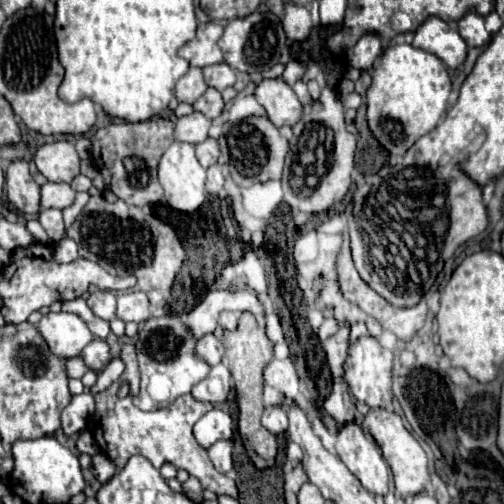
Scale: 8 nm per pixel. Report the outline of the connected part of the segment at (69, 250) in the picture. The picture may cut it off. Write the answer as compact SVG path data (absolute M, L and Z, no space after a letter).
M64 236L60 242L56 242L56 260L60 262L72 262L78 258L78 246L72 238Z

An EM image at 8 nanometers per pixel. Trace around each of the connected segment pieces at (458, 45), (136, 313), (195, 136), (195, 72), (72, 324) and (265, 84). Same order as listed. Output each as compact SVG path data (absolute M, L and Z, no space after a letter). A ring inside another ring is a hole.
M430 16L414 32L412 46L436 54L448 68L460 68L466 60L466 44L462 36L438 16Z
M144 292L118 294L116 316L124 322L144 322L150 318L150 302Z
M194 112L190 116L182 116L176 122L174 140L188 142L188 144L204 142L208 138L208 128L210 128L210 120L200 112Z
M190 68L176 84L176 98L178 102L188 102L194 104L204 92L206 92L206 82L202 76L200 68Z
M68 312L46 314L40 320L38 330L46 340L50 352L60 358L80 356L84 346L90 344L90 340L94 338L86 322L80 316L68 314Z
M262 80L254 96L276 126L294 126L302 118L302 104L284 80Z

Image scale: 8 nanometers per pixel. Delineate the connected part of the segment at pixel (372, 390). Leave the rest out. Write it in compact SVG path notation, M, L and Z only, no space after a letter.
M362 336L356 344L348 348L348 360L344 364L346 374L344 380L348 382L354 398L368 408L388 408L392 404L392 350L380 346L380 342L372 336Z

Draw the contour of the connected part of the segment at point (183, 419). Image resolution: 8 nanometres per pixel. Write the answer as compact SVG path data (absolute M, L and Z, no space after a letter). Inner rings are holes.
M122 344L120 360L126 366L122 378L116 380L116 382L112 382L112 386L108 386L104 392L98 392L94 396L96 410L94 410L94 416L92 416L92 422L90 422L88 430L92 432L98 448L116 464L118 470L122 470L126 466L126 462L130 460L130 456L140 454L140 456L148 458L154 468L160 468L164 462L170 462L172 466L182 468L190 476L198 478L200 484L202 484L202 488L212 490L218 496L226 494L226 496L238 498L236 482L230 480L228 476L220 474L212 466L206 450L196 442L196 438L192 434L192 426L200 420L200 416L204 416L208 410L212 410L212 404L210 402L198 402L196 398L192 398L192 394L184 394L178 400L174 400L168 408L154 410L154 412L142 412L132 402L132 396L138 394L138 382L140 382L136 352L134 352L132 344ZM124 380L130 382L132 396L118 398L118 388L120 388L120 384Z

